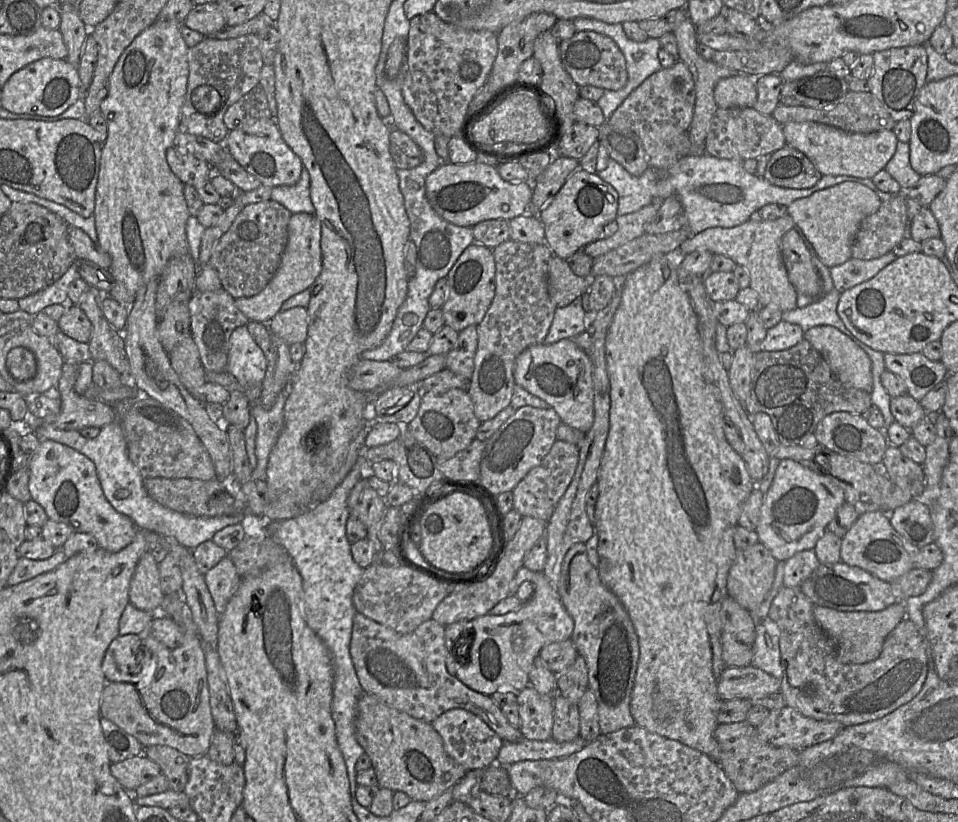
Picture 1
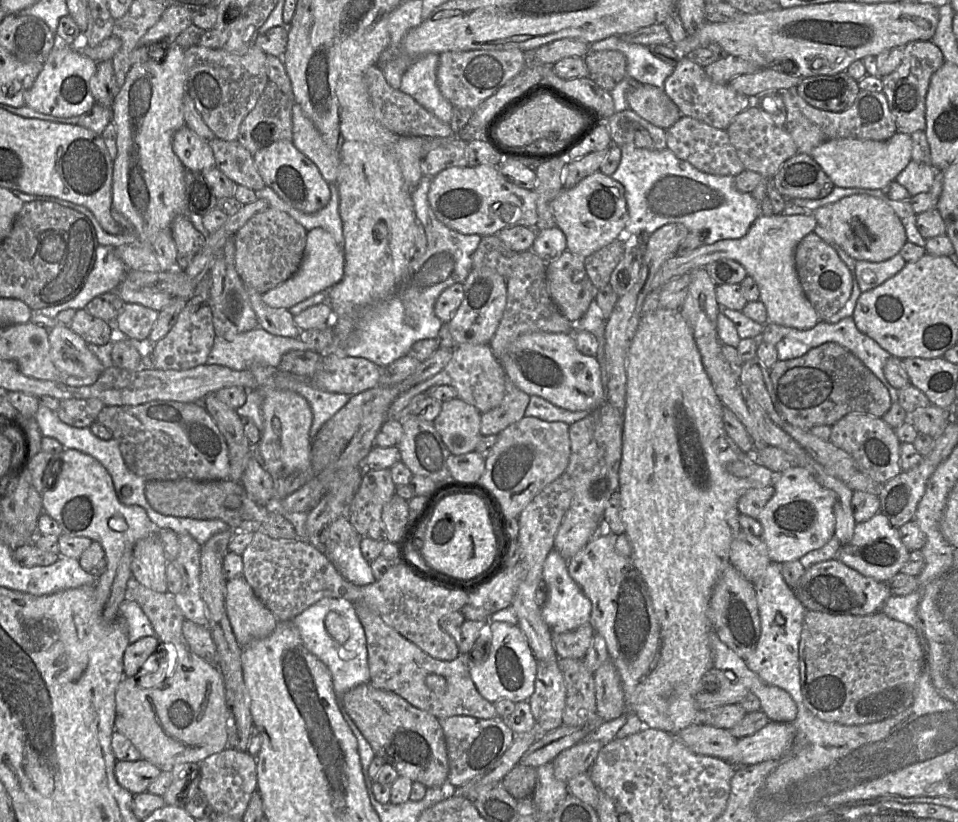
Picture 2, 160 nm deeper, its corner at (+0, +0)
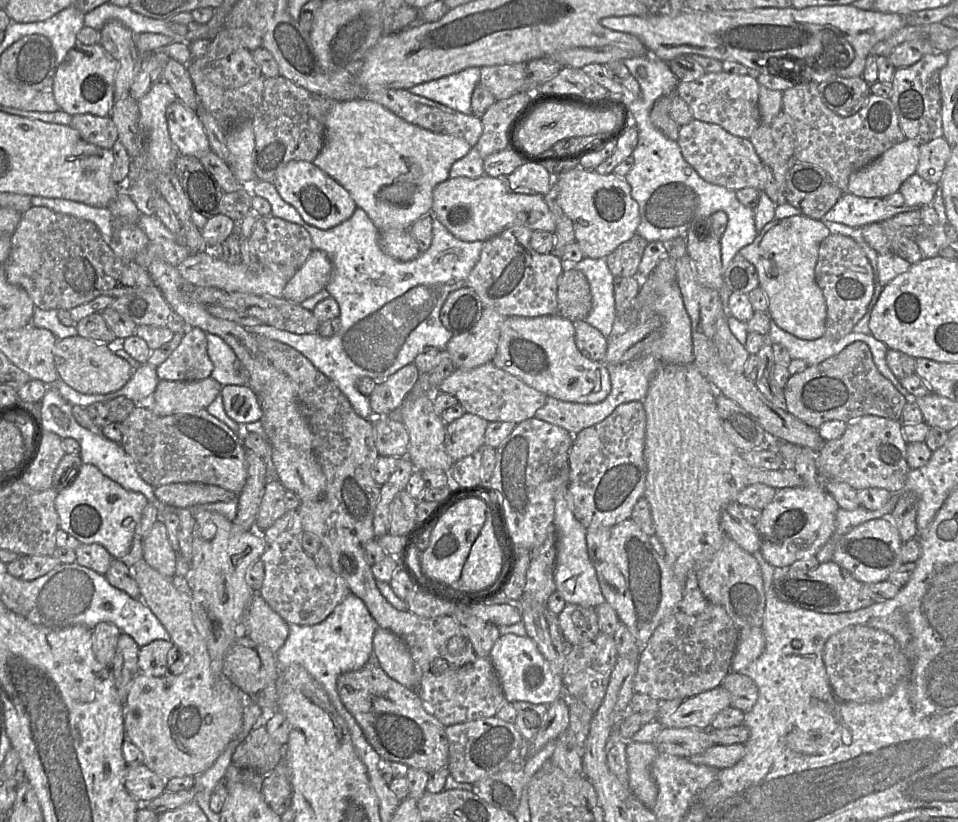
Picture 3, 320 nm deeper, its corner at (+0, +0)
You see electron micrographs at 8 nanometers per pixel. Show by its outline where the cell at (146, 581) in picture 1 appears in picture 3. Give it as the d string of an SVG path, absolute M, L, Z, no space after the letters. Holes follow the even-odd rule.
M156 521L144 539L143 559L161 574L169 578L175 575L176 552L169 541L164 522Z

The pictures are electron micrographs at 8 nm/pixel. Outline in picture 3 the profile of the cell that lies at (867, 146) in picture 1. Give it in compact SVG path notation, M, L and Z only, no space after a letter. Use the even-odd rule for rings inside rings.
M905 139L873 162L853 173L848 193L866 198L884 198L900 190L903 182L916 173L919 143Z

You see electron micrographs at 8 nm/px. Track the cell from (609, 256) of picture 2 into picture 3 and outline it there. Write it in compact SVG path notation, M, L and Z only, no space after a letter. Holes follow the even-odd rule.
M635 234L605 258L614 278L637 277L639 264L648 243L644 238Z

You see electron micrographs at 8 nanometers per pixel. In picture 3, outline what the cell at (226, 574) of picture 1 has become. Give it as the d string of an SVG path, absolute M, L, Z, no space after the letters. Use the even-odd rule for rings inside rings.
M254 593L243 617L245 637L277 652L289 635L289 625L261 597Z

